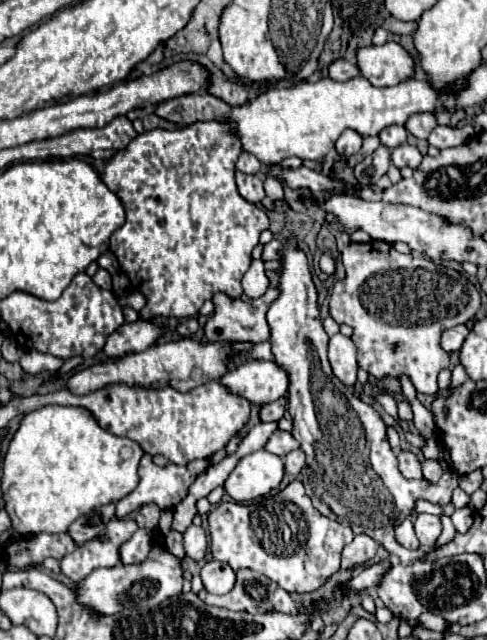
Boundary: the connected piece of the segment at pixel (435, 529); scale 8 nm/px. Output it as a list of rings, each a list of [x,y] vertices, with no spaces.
[[[418,515],[418,519],[414,521],[414,529],[416,529],[416,535],[420,539],[420,545],[424,549],[428,549],[440,537],[442,521],[438,515]]]

